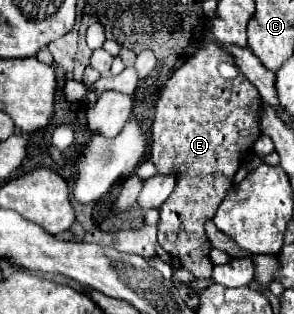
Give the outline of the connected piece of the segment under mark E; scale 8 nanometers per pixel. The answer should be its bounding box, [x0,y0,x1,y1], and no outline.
[151,43,261,291]

